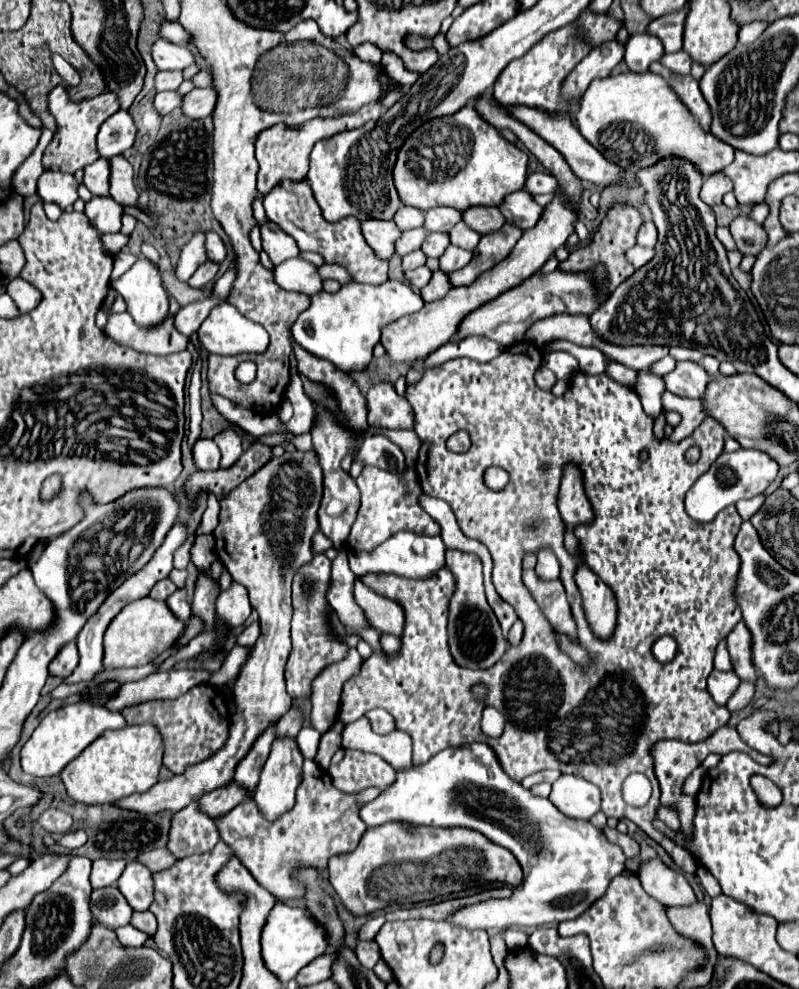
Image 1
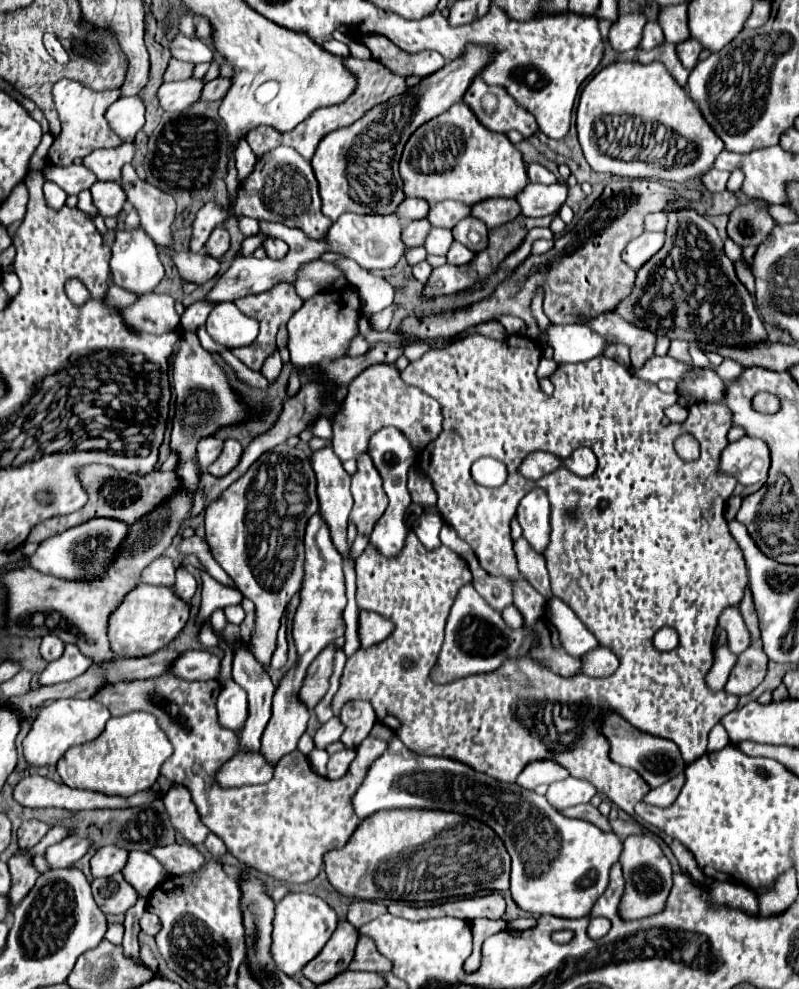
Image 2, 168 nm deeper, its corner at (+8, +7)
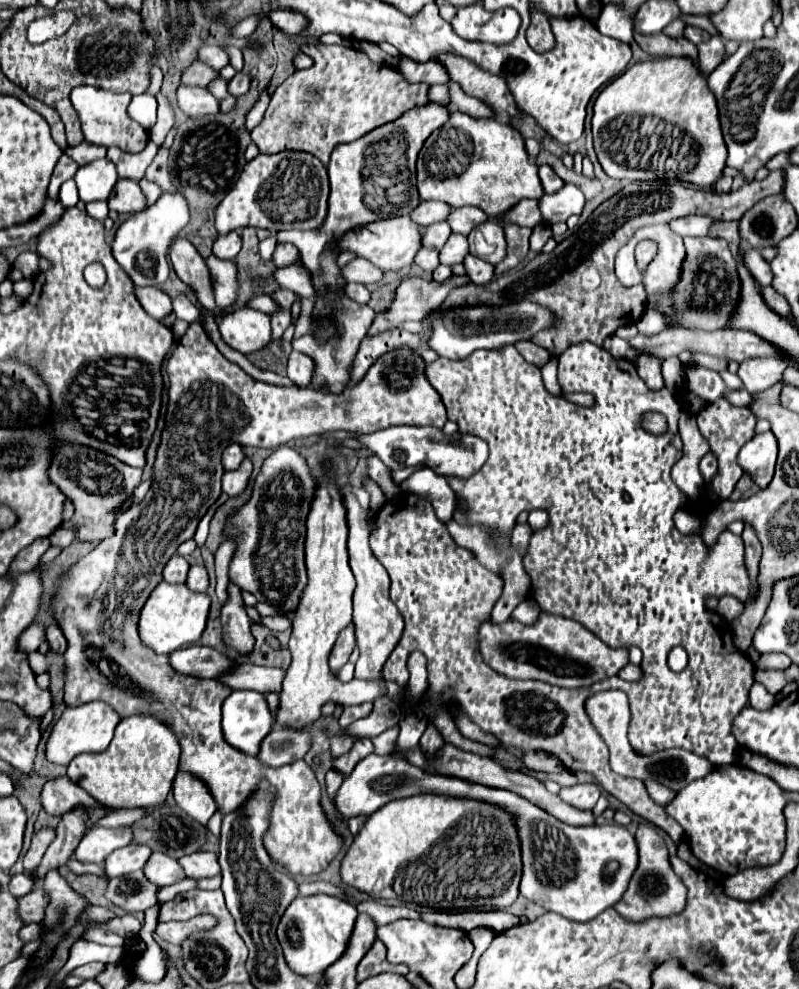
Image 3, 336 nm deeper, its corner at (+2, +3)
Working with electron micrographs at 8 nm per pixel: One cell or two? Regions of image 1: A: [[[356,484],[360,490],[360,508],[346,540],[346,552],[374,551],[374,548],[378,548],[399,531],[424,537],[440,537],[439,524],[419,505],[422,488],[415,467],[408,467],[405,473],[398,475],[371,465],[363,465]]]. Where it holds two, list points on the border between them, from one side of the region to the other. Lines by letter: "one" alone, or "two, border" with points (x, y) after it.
A: one

